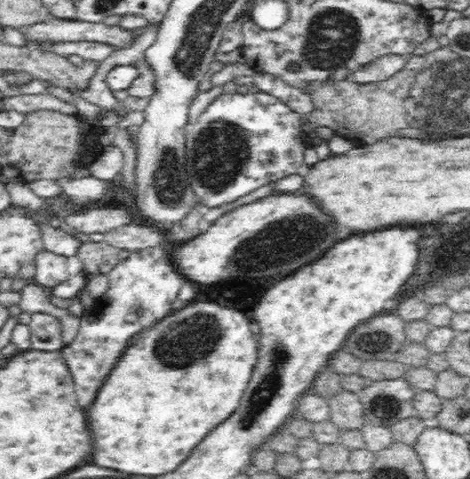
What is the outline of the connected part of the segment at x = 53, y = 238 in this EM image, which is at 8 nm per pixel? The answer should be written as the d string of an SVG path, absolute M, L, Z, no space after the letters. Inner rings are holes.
M42 215L38 217L35 225L41 231L41 238L46 251L72 259L74 258L75 252L83 244L83 242L79 241L79 238L68 234L63 229L50 226L47 218Z

